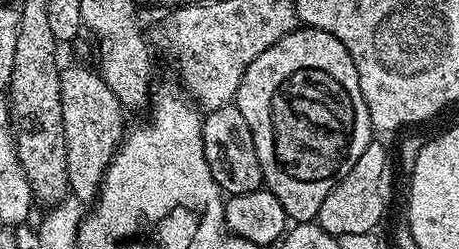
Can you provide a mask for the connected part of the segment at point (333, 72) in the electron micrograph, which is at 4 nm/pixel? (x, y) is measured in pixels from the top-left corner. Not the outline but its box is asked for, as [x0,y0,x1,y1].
[236,28,372,222]

